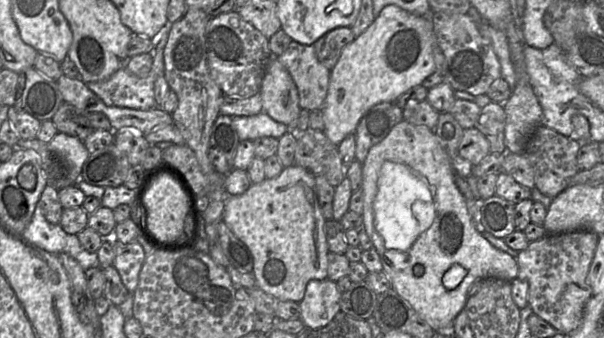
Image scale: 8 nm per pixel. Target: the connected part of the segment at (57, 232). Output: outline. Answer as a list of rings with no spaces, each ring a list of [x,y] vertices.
[[[37,204],[31,222],[20,235],[24,241],[50,253],[67,253],[83,268],[98,268],[97,252],[90,253],[80,244],[77,235],[66,233],[59,224],[47,221],[43,207]]]

